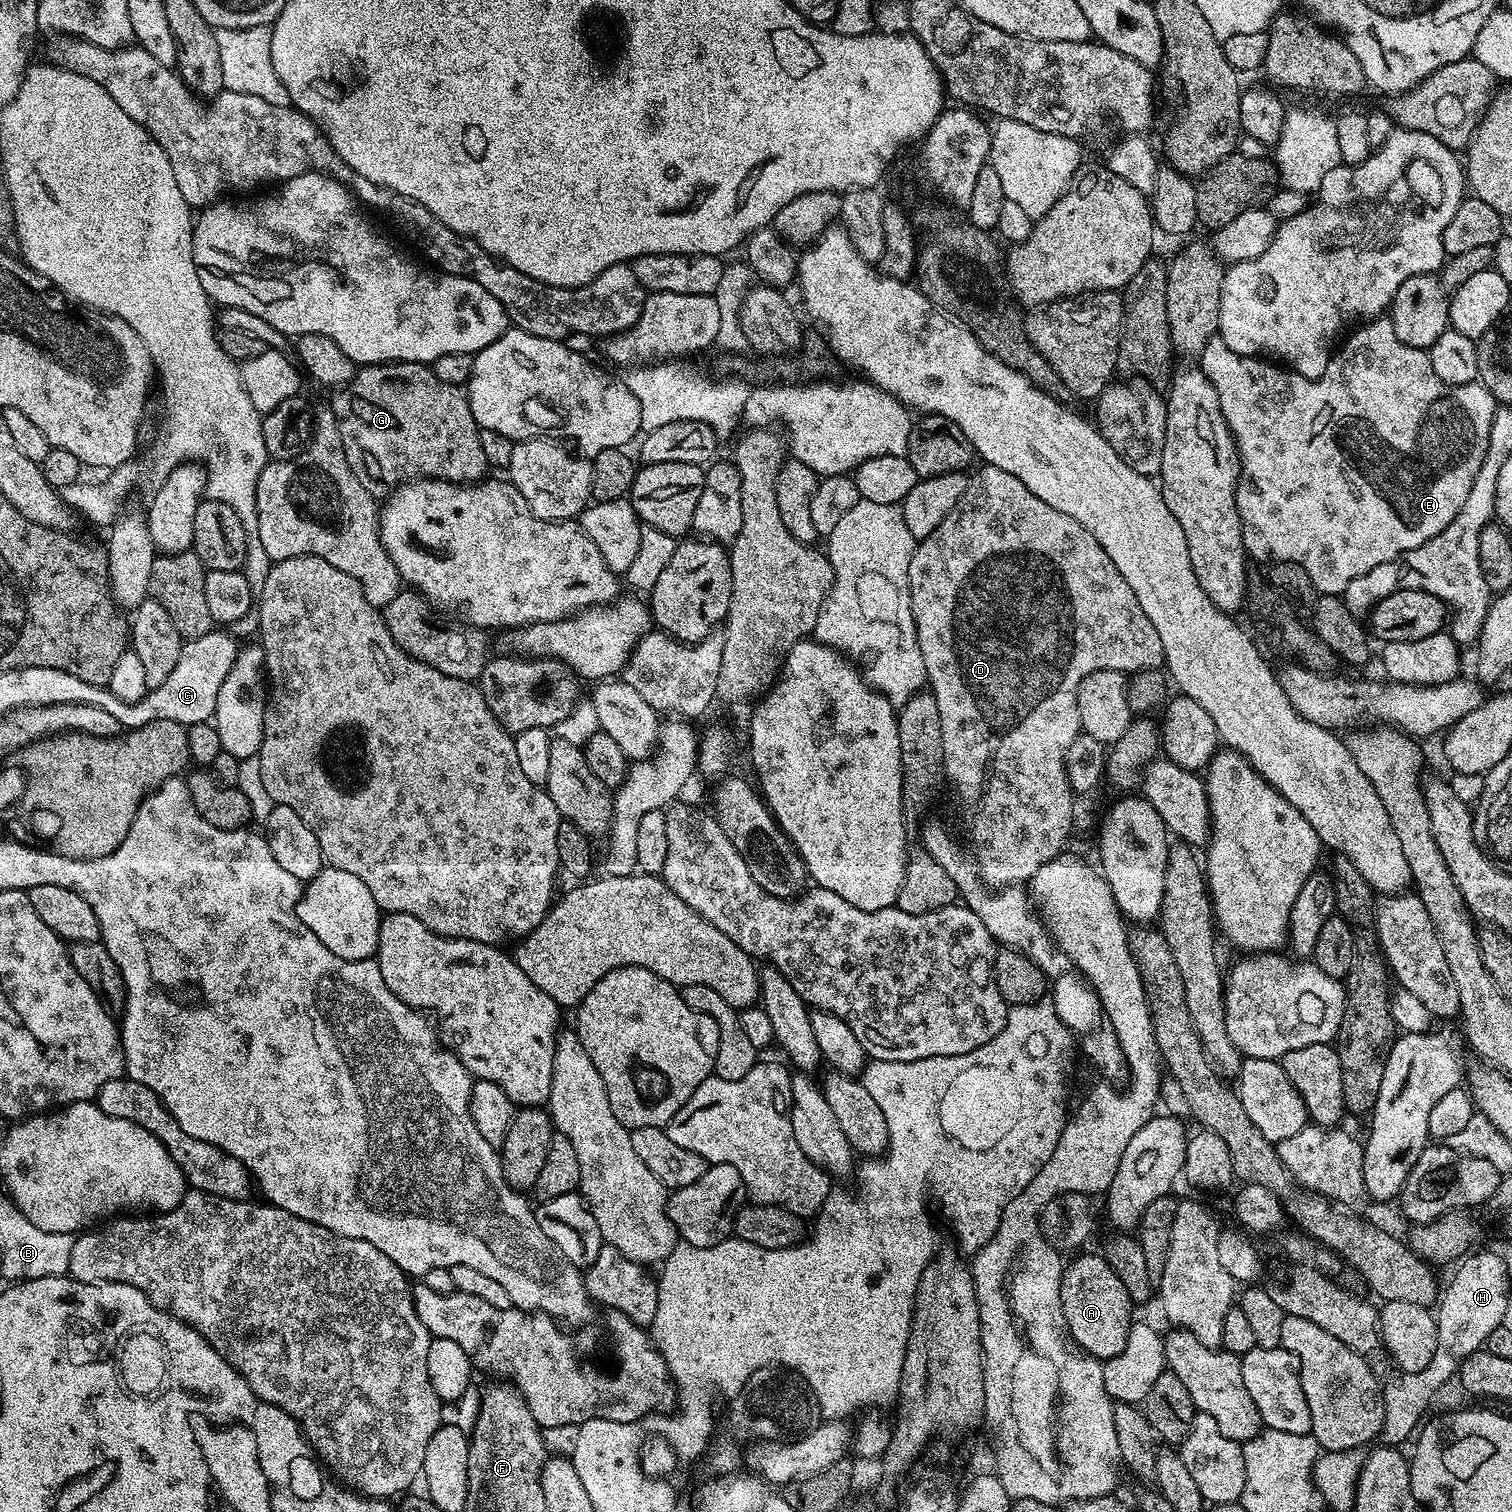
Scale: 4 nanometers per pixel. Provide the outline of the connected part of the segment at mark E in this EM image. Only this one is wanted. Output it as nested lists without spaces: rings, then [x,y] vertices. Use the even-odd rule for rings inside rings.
[[[1377,318],[1370,320],[1363,326],[1357,327],[1356,330],[1357,332],[1341,348],[1339,345],[1338,351],[1326,366],[1326,374],[1322,374],[1317,380],[1306,378],[1302,374],[1281,366],[1279,363],[1269,362],[1267,359],[1259,356],[1243,356],[1238,354],[1234,350],[1230,350],[1230,346],[1226,346],[1226,342],[1219,334],[1212,336],[1198,355],[1198,361],[1200,361],[1200,364],[1198,364],[1199,371],[1204,373],[1204,377],[1210,382],[1210,386],[1214,386],[1214,390],[1218,394],[1218,406],[1222,406],[1222,414],[1226,418],[1228,428],[1232,432],[1232,439],[1236,442],[1236,450],[1240,458],[1240,478],[1236,482],[1236,505],[1240,515],[1245,553],[1251,559],[1253,556],[1254,559],[1261,560],[1261,565],[1264,566],[1276,562],[1294,562],[1298,566],[1302,566],[1302,570],[1306,570],[1306,574],[1310,574],[1310,582],[1314,582],[1317,593],[1326,596],[1340,596],[1346,590],[1346,586],[1350,586],[1350,582],[1354,582],[1354,578],[1362,578],[1362,574],[1374,570],[1374,566],[1382,566],[1382,562],[1396,560],[1403,552],[1409,552],[1418,546],[1422,546],[1422,542],[1434,538],[1434,534],[1446,530],[1446,526],[1450,526],[1450,522],[1454,522],[1454,514],[1458,514],[1458,510],[1462,510],[1462,502],[1466,502],[1466,494],[1470,494],[1470,486],[1474,486],[1474,474],[1478,474],[1478,466],[1482,466],[1482,458],[1486,454],[1486,446],[1490,438],[1490,426],[1498,407],[1496,399],[1479,382],[1471,384],[1447,384],[1442,382],[1442,378],[1438,378],[1438,374],[1434,374],[1434,366],[1430,366],[1430,358],[1425,349],[1406,346],[1402,342],[1398,342],[1398,334],[1394,334],[1394,326],[1391,319]]]

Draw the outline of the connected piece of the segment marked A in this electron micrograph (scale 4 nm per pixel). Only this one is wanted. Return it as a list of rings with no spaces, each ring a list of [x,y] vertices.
[[[1077,1255],[1073,1264],[1069,1263],[1064,1270],[1062,1286],[1060,1287],[1060,1297],[1062,1298],[1062,1310],[1064,1311],[1064,1327],[1067,1335],[1074,1341],[1075,1347],[1081,1353],[1096,1357],[1101,1362],[1107,1362],[1120,1356],[1122,1350],[1130,1342],[1128,1336],[1132,1332],[1132,1311],[1134,1305],[1132,1300],[1126,1294],[1126,1286],[1118,1282],[1118,1274],[1104,1261],[1103,1255],[1080,1256]]]

